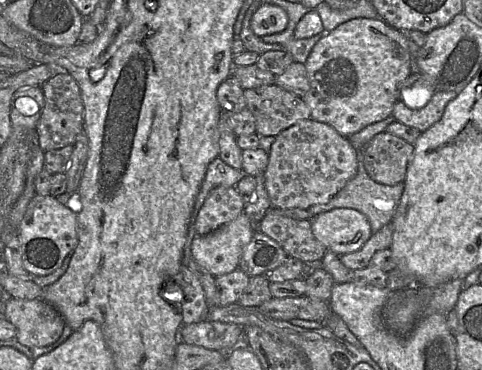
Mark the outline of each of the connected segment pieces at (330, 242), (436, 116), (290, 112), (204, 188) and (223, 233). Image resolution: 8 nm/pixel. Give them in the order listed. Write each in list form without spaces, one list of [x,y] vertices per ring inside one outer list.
[[[335,208],[313,216],[315,238],[338,256],[359,250],[372,235],[367,218],[348,208]]]
[[[436,91],[429,102],[420,109],[407,107],[401,99],[395,103],[392,115],[395,121],[424,132],[441,119],[446,105],[457,94],[456,91]]]
[[[275,83],[245,89],[243,94],[246,108],[255,118],[259,136],[277,136],[290,126],[311,117],[310,109],[301,97]]]
[[[218,157],[212,160],[207,167],[205,178],[196,197],[189,224],[195,224],[197,214],[213,188],[234,187],[245,175],[242,169],[235,169]]]
[[[243,211],[238,217],[206,235],[196,235],[191,244],[192,258],[218,277],[236,270],[255,227]]]

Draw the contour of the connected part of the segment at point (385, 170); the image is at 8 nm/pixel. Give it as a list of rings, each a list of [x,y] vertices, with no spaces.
[[[381,132],[363,149],[363,163],[368,176],[387,186],[404,183],[413,145],[392,134]]]

